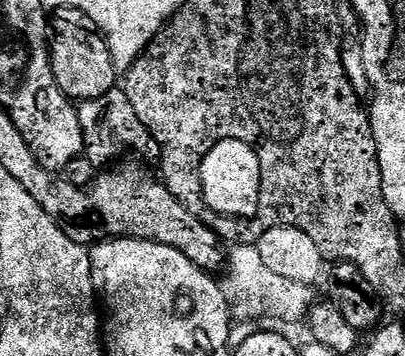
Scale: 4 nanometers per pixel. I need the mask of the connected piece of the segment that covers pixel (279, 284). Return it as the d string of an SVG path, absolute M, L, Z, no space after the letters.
M234 245L228 251L219 285L227 304L237 310L245 318L301 318L309 313L309 307L315 301L312 285L283 280L283 276L275 276L267 264L263 264L263 256L259 256L256 245Z

